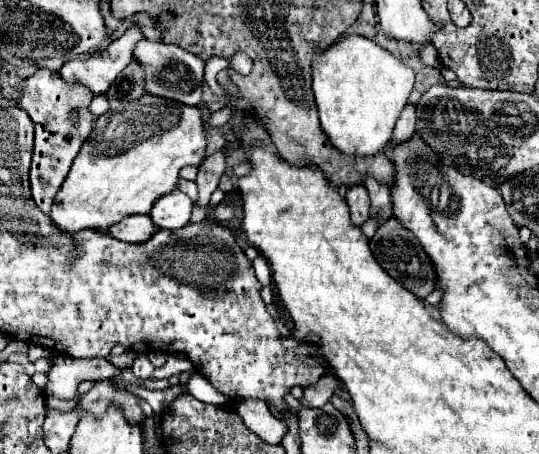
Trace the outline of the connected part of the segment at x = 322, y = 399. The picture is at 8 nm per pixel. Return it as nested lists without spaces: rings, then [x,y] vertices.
[[[327,373],[319,383],[305,389],[305,403],[309,403],[309,407],[323,407],[335,395],[337,387],[341,387],[339,377]]]

